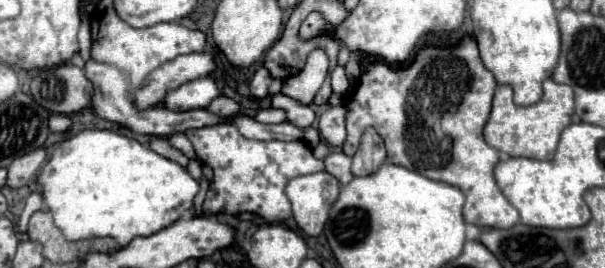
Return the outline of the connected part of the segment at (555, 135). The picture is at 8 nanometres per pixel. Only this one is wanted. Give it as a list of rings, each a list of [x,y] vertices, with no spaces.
[[[550,76],[544,80],[542,100],[532,106],[516,106],[512,100],[512,88],[498,86],[488,124],[484,128],[484,138],[492,148],[508,156],[552,160],[562,130],[570,124],[580,124],[580,122],[582,121],[574,112],[574,90],[568,84],[554,82]]]

